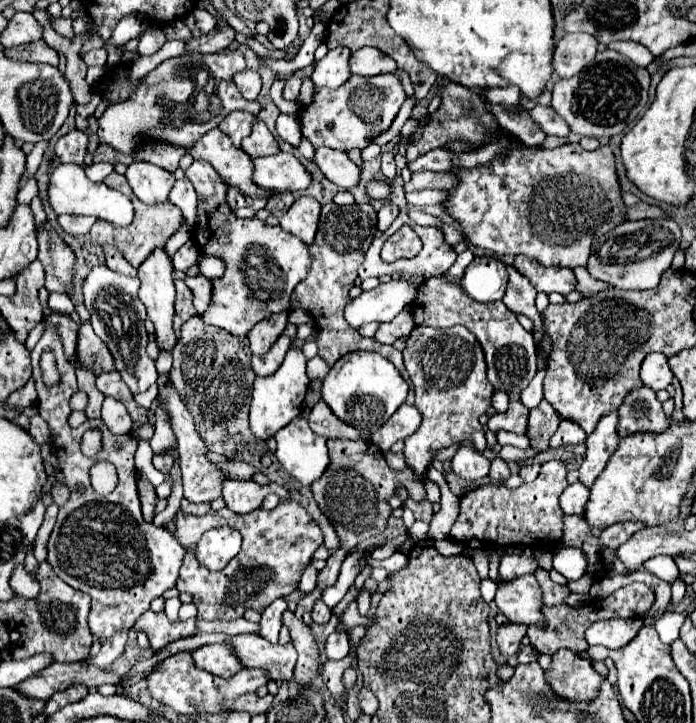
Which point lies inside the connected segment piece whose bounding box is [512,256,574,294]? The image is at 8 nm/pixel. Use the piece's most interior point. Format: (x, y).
(554, 279)

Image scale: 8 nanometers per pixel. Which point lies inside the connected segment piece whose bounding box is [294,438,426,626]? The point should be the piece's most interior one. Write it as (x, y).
(354, 491)

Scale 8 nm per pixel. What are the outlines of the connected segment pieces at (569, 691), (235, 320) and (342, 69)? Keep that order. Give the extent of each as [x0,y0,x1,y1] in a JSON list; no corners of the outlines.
[[546,650,604,702],[184,160,310,336],[312,46,350,88]]

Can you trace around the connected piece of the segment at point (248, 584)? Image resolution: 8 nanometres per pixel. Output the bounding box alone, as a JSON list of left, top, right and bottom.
[176,500,322,620]

